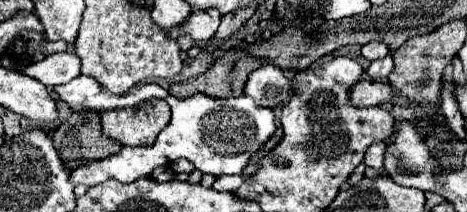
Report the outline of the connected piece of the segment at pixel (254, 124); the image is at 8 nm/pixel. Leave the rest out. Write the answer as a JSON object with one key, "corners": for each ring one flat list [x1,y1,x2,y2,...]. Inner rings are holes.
{"corners":[[248,96,238,98,164,98,172,108,170,124,158,134,154,146,138,146,138,148,120,148,118,154,108,156,104,160,90,162,88,166,76,168,70,178,74,184,96,186,104,184,110,178,130,184,140,178,150,178,154,168,168,166,178,158,190,160,196,170,202,174,242,174,248,166,254,152,258,152,276,132,274,112,268,108,254,106,256,102]]}

